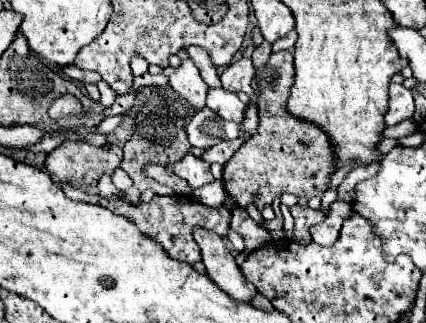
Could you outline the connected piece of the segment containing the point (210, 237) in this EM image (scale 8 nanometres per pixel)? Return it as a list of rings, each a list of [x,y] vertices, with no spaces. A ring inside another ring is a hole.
[[[195,227],[193,239],[201,247],[207,275],[231,297],[239,301],[251,301],[257,289],[243,277],[239,265],[235,263],[235,257],[225,245],[225,239],[215,231],[207,231],[203,227]]]

